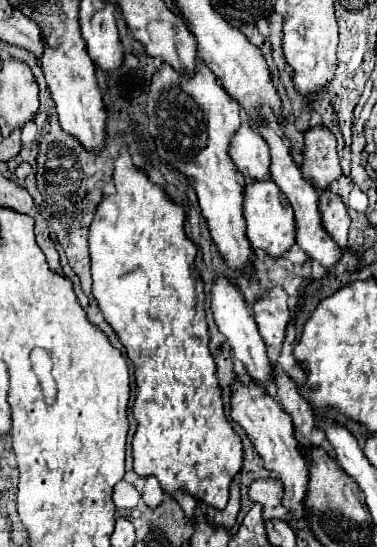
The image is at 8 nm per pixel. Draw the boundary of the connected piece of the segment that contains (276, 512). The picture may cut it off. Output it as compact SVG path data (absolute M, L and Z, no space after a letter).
M257 479L249 487L249 497L263 505L265 519L283 519L291 523L289 509L283 507L283 483L277 479Z

